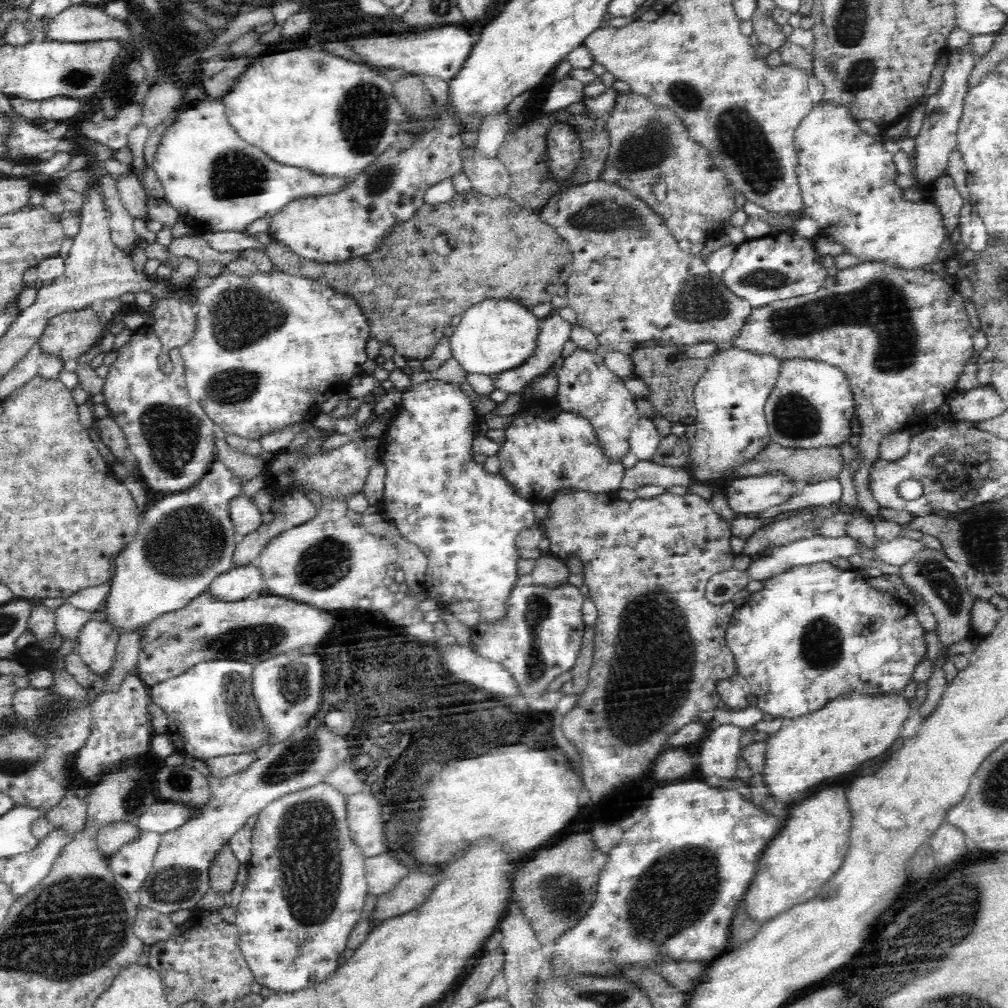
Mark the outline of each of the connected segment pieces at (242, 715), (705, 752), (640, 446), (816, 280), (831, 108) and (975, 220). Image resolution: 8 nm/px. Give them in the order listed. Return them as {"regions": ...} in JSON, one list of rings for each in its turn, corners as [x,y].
{"regions":[[[[213,657],[198,660],[192,668],[178,676],[151,686],[151,698],[166,712],[169,723],[166,735],[178,749],[178,753],[193,764],[203,765],[205,760],[220,756],[249,756],[256,760],[276,744],[276,732],[267,722],[253,693],[252,670],[255,667],[246,660],[234,660],[231,657]]],[[[724,723],[707,731],[697,747],[701,755],[698,764],[701,777],[732,778],[736,774],[740,754],[741,728]]],[[[641,416],[630,431],[629,452],[635,454],[640,461],[648,461],[658,450],[660,439],[653,417]]],[[[793,230],[772,232],[762,238],[750,238],[737,245],[736,254],[730,267],[721,275],[724,285],[738,297],[747,300],[751,307],[761,307],[772,300],[784,300],[788,297],[803,296],[820,289],[828,276],[828,270],[820,262],[820,254],[815,238],[804,238]]],[[[822,101],[800,121],[796,128],[795,145],[799,156],[799,185],[803,192],[802,214],[813,217],[819,225],[817,236],[832,237],[845,245],[847,253],[861,256],[864,261],[893,263],[899,268],[916,269],[937,261],[947,228],[938,204],[907,201],[894,184],[898,173],[892,153],[884,151],[883,135],[870,135],[858,126],[858,120],[840,105]]],[[[965,203],[960,208],[959,228],[961,242],[966,245],[966,256],[980,252],[980,249],[984,248],[984,244],[989,238],[989,232],[983,218],[978,216],[974,204]]]]}

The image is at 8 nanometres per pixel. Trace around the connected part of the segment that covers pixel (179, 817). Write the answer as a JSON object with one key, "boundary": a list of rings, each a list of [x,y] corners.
{"boundary":[[[157,800],[140,816],[133,818],[138,830],[149,830],[164,834],[176,830],[178,826],[192,818],[191,810],[186,806],[168,801]]]}

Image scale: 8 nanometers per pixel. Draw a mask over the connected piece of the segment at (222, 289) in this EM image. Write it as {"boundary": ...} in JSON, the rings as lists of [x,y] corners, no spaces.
{"boundary":[[[282,268],[272,272],[260,272],[244,275],[224,270],[219,276],[212,277],[212,282],[204,288],[194,290],[192,298],[193,313],[195,316],[193,332],[179,353],[184,364],[184,374],[187,376],[187,387],[190,397],[200,403],[207,415],[229,434],[237,434],[243,438],[259,439],[283,428],[307,422],[320,412],[320,406],[330,398],[345,389],[349,380],[363,373],[362,364],[368,360],[366,355],[366,342],[372,338],[372,330],[368,318],[364,315],[360,302],[352,294],[342,293],[332,288],[323,278],[304,277],[304,274],[288,273]]]}

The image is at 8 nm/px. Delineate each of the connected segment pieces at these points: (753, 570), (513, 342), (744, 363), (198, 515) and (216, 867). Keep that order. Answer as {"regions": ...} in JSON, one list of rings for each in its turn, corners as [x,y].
{"regions":[[[[822,536],[800,537],[788,544],[772,547],[768,556],[751,559],[745,570],[750,579],[765,581],[781,572],[797,566],[814,564],[822,560],[832,561],[836,556],[852,555],[857,551],[855,540],[848,536],[824,538]]],[[[487,299],[468,306],[450,336],[452,356],[469,373],[499,374],[520,366],[532,356],[540,334],[532,309],[516,300]]],[[[732,346],[707,362],[706,372],[696,386],[695,436],[690,440],[691,468],[695,482],[728,483],[733,479],[726,468],[754,456],[766,442],[770,442],[765,417],[765,400],[776,385],[780,360],[775,356],[759,355],[732,349]]],[[[217,457],[209,464],[209,470],[192,485],[192,488],[176,494],[168,494],[144,510],[141,522],[133,540],[115,558],[116,572],[110,581],[111,590],[102,604],[108,610],[108,622],[121,624],[123,630],[136,628],[142,622],[150,622],[164,612],[174,612],[190,604],[204,593],[210,582],[222,572],[230,570],[234,550],[239,541],[231,517],[231,504],[234,499],[244,496],[246,480],[236,476]]],[[[224,840],[220,848],[214,852],[212,860],[208,862],[208,876],[210,891],[224,896],[234,890],[240,862],[232,850],[229,840]]]]}

